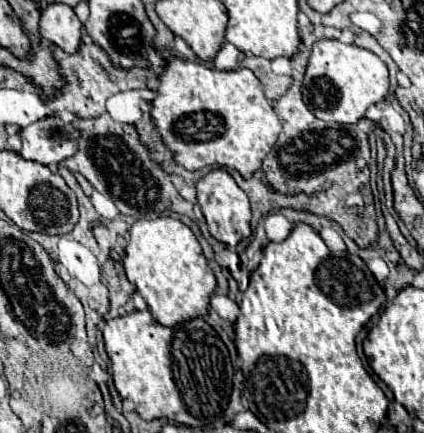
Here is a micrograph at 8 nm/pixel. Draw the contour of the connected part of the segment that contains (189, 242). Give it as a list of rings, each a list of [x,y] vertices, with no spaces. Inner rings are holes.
[[[172,217],[136,221],[130,229],[124,269],[128,281],[144,297],[152,317],[160,325],[174,327],[208,313],[210,295],[216,289],[216,277],[202,255],[196,235],[182,221]]]

